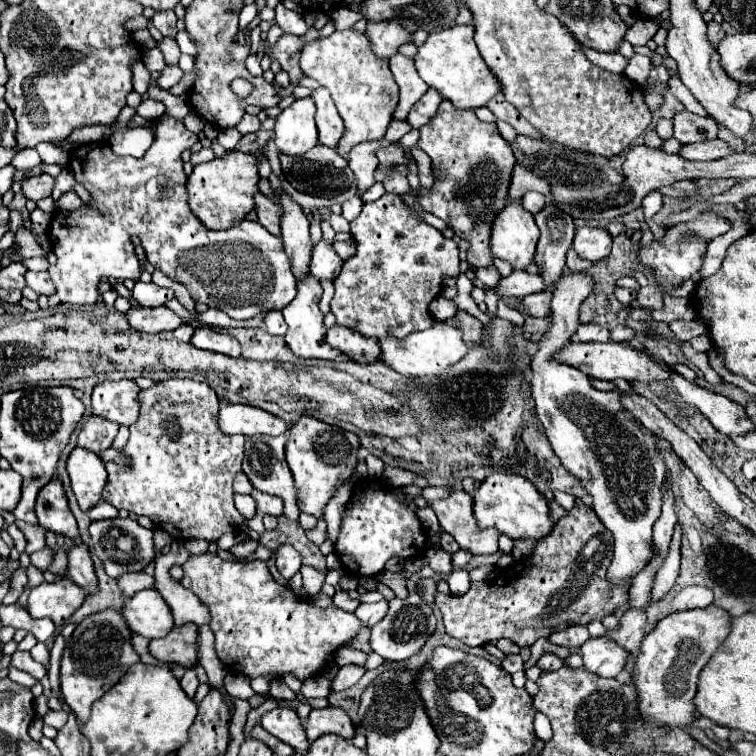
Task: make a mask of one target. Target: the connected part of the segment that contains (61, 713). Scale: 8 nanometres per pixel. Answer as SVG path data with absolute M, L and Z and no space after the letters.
M50 710L42 720L44 720L44 724L54 726L58 730L58 728L62 728L66 724L66 716L68 716L66 710Z

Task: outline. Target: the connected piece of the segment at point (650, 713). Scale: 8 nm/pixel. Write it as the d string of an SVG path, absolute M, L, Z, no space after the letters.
M714 604L700 610L672 612L642 640L642 652L636 658L634 686L638 690L638 708L642 718L652 724L688 726L694 720L694 694L698 674L730 634L730 614Z

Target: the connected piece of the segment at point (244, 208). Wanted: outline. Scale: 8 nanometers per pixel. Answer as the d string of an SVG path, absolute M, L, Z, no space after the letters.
M228 150L222 158L194 166L186 188L190 196L190 208L202 220L202 224L206 224L210 230L226 230L246 218L246 214L254 208L254 194L258 192L258 164L260 160L254 154Z

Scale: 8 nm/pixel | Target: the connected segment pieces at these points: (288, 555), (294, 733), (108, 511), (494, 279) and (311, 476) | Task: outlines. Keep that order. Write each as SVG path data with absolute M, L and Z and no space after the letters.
M284 544L276 550L276 568L286 580L290 580L300 570L300 566L302 566L300 554L292 546Z
M274 708L274 710L270 710L268 714L262 716L260 724L272 736L276 736L284 744L292 746L296 752L304 754L310 748L310 744L306 740L304 726L300 724L298 714L294 710L290 710L290 708Z
M100 500L92 510L88 510L88 516L92 520L104 520L104 518L118 518L118 510L112 508L108 502Z
M486 266L484 270L476 270L476 278L484 284L484 288L496 288L496 284L502 276L496 266Z
M300 416L300 420L288 430L286 462L296 482L298 506L302 512L312 514L316 518L322 516L322 510L328 504L328 500L334 496L336 488L354 474L358 464L356 460L358 448L360 442L356 434L324 424L312 416Z

